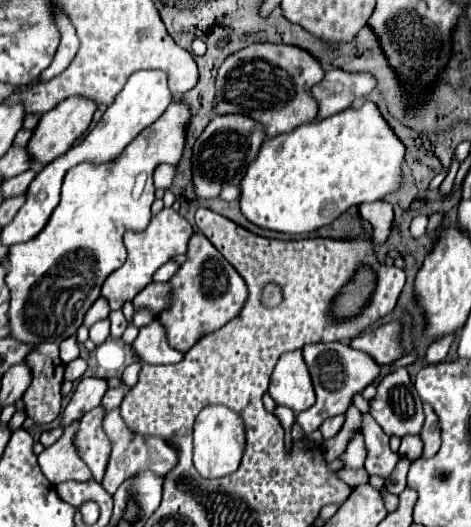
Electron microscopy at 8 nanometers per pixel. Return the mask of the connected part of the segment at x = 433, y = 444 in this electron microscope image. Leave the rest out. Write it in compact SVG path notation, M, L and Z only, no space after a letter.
M424 405L424 413L426 413L426 423L424 423L424 429L420 435L424 441L422 457L432 457L440 449L440 423L438 423L438 417L436 417L432 405Z

